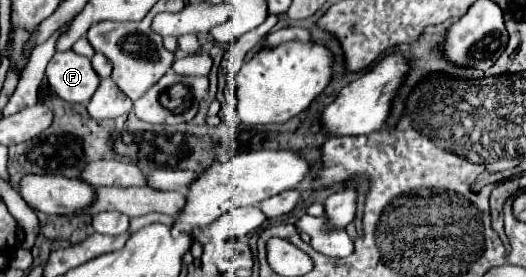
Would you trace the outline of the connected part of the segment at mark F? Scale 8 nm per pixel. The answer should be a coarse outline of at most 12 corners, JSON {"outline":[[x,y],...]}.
{"outline":[[73,51],[47,65],[49,89],[87,103],[99,85],[91,61]]}

